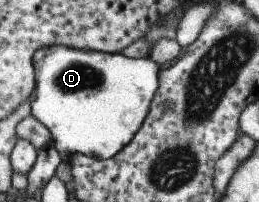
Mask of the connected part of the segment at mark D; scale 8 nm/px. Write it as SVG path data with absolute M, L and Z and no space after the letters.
M40 47L33 54L35 85L28 98L29 113L49 129L62 161L76 154L107 160L133 139L145 121L159 87L160 70L149 57L132 59L75 47Z

